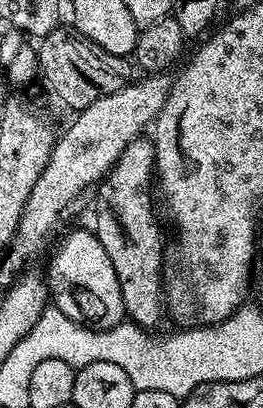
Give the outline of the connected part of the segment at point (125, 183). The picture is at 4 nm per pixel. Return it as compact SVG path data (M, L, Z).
M143 140L130 142L119 155L109 176L101 182L96 194L101 222L95 225L95 232L99 243L103 243L103 251L111 255L111 264L119 279L126 318L146 331L153 331L161 321L161 309L163 313L163 249L161 253L161 229L157 226L157 217L153 214L153 197L149 194L149 176L152 178L155 173L155 150L152 140Z

